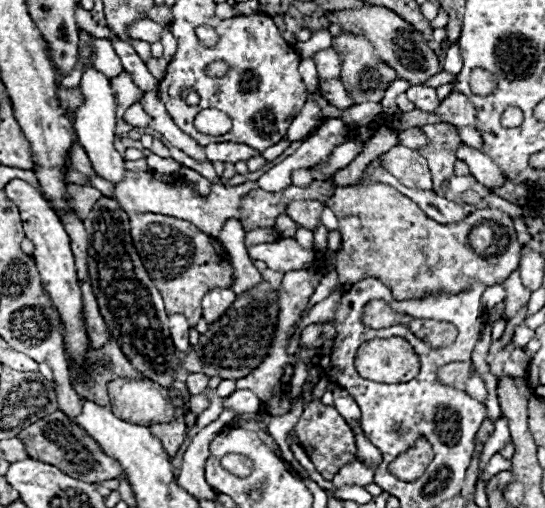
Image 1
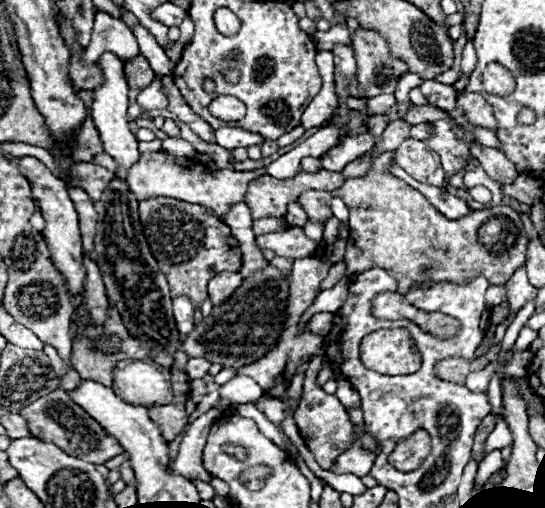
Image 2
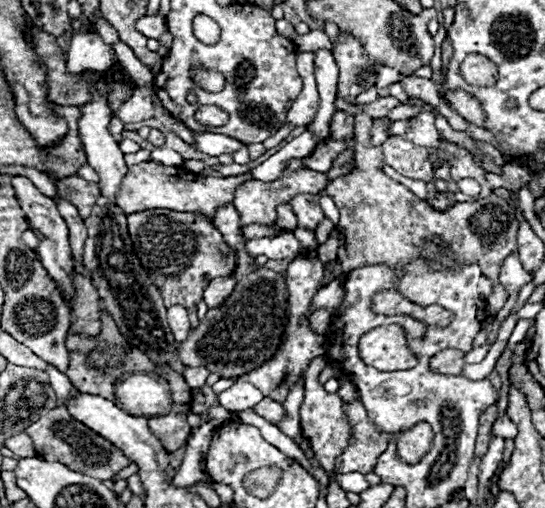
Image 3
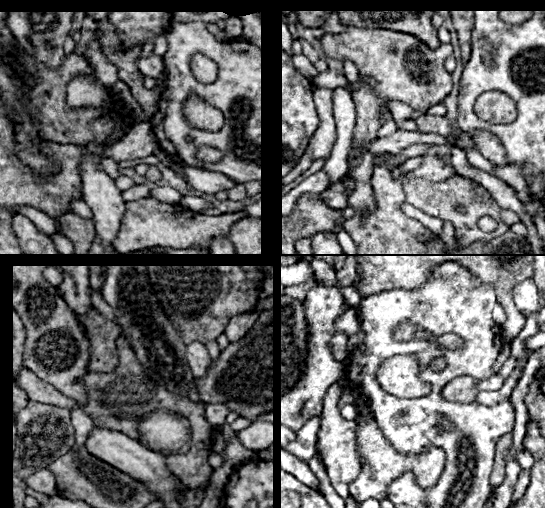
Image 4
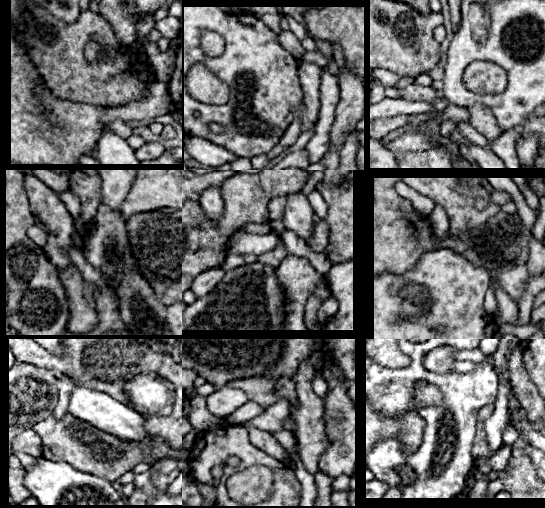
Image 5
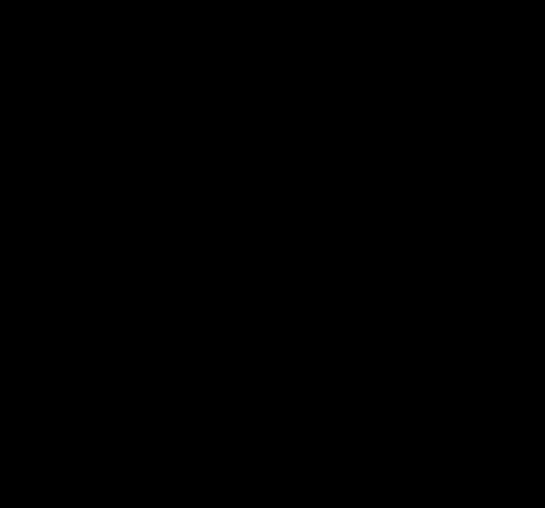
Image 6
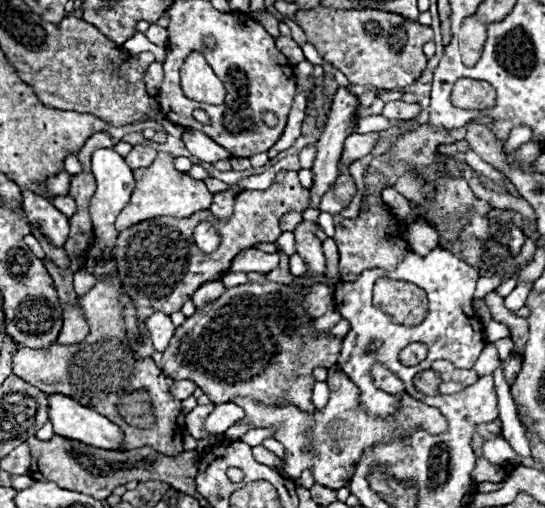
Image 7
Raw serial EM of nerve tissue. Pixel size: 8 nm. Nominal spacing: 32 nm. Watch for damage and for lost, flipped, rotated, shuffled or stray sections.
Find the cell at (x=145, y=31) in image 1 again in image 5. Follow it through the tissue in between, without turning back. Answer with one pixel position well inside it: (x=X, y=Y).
(x=169, y=27)

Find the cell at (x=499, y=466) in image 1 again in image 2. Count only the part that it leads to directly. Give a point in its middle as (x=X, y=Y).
(x=494, y=462)

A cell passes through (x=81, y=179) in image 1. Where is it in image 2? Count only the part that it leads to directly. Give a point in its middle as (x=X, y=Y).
(x=87, y=145)

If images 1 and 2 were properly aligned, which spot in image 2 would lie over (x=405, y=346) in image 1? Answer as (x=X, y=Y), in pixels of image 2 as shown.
(x=409, y=341)

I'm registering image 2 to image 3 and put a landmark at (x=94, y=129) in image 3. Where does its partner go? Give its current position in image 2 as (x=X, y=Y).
(x=110, y=114)

